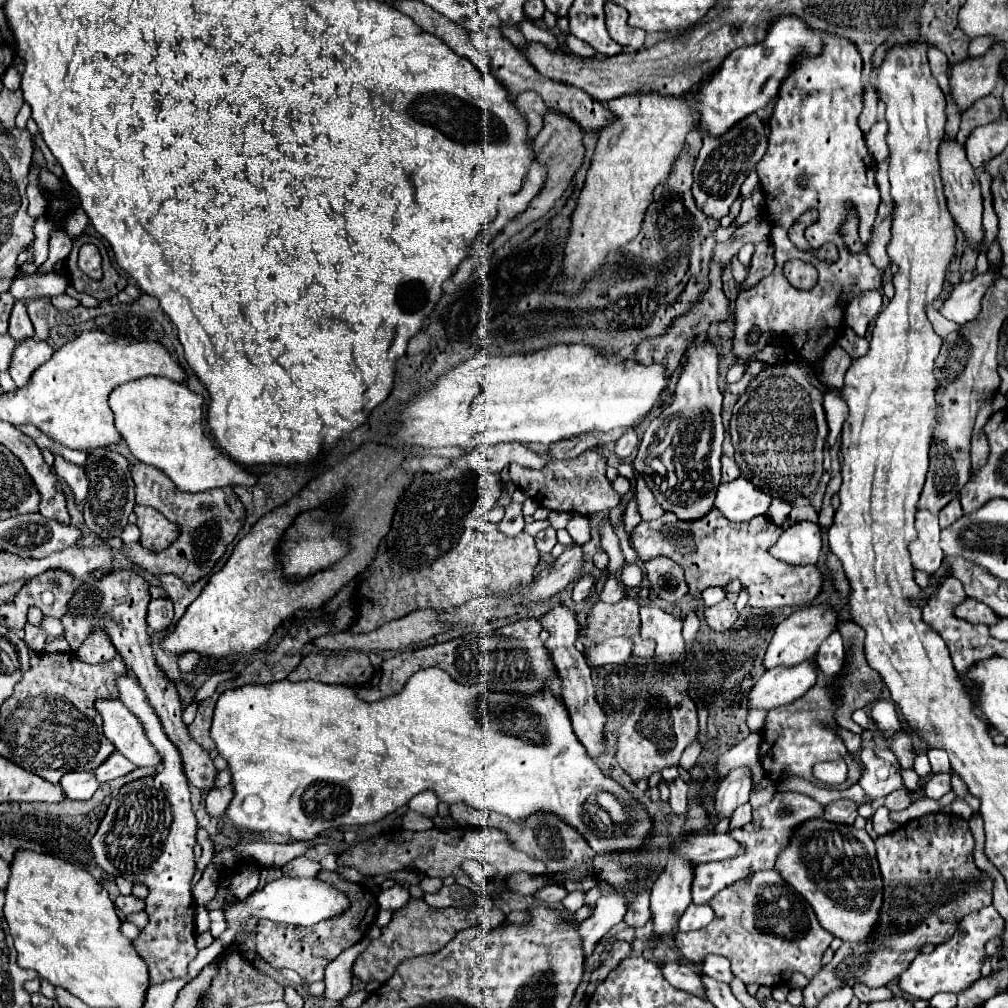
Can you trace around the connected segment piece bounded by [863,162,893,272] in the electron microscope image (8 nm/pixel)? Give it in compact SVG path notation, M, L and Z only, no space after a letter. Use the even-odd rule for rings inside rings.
M881 162L877 170L877 188L881 192L881 204L871 230L871 238L867 244L863 244L863 252L867 252L875 268L883 272L889 266L889 256L885 252L885 246L891 236L889 230L891 230L891 208L893 208L893 202L889 200L889 180L887 180L885 162Z

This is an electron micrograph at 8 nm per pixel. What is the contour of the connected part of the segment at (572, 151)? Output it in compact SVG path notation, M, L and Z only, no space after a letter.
M549 110L549 112L545 114L545 126L543 126L541 134L535 136L533 148L535 148L535 152L537 152L537 158L539 158L539 160L545 160L545 162L549 164L549 180L547 180L545 188L543 188L543 190L535 196L535 200L529 204L529 208L517 218L519 222L531 224L533 220L541 218L543 214L547 214L547 212L553 208L553 204L555 204L555 202L561 198L561 194L567 190L567 186L571 184L573 176L575 176L575 174L579 172L579 168L583 166L583 156L585 156L583 134L585 134L585 132L581 132L581 130L583 130L583 128L581 128L575 120L571 120L569 116L565 116L565 114L561 114L561 112Z

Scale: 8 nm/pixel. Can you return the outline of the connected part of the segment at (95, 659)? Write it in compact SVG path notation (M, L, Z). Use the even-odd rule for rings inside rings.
M93 632L77 650L77 658L87 664L99 664L107 662L117 656L117 650L113 644L109 644L109 638L105 638L105 632Z

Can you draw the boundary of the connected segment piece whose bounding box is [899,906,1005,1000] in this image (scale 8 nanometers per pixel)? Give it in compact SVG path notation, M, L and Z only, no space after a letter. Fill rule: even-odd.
M993 906L981 908L977 912L971 912L971 916L965 916L961 920L957 932L951 940L935 946L931 954L919 952L913 962L907 966L907 970L899 976L899 988L903 994L909 994L911 998L923 998L929 1000L937 992L961 992L969 984L973 984L981 974L981 962L985 958L985 944L991 938L1003 938L1005 934L1005 920L999 916L999 912Z

